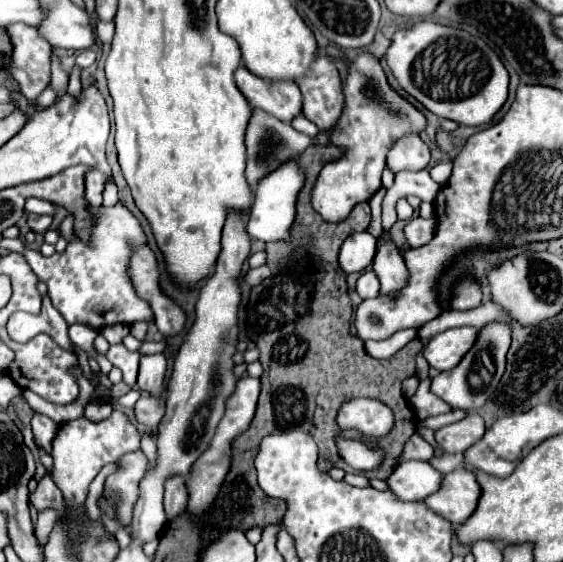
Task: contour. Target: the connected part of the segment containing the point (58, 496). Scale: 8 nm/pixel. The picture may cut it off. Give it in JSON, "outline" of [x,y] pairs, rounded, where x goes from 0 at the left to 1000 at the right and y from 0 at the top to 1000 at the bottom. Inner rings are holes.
{"outline":[[[80,845],[80,849],[69,856],[62,877],[55,877],[52,891],[55,891],[55,899],[59,899],[62,906],[69,906],[69,909],[87,906],[87,902],[108,906],[108,902],[112,902],[112,877],[108,877],[105,867],[91,856],[91,849]]]}

